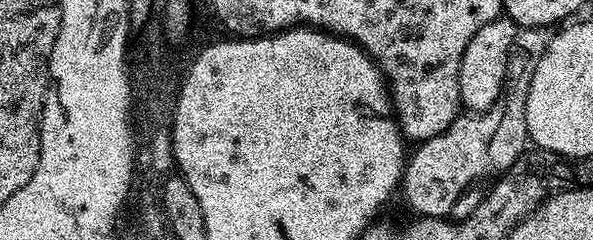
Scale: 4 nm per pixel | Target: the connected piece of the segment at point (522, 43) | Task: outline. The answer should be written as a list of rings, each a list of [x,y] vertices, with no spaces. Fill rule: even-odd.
[[[525,26],[515,31],[515,39],[507,57],[505,80],[497,100],[488,110],[463,112],[441,132],[429,140],[418,143],[410,151],[403,167],[401,195],[421,218],[441,218],[450,215],[453,204],[482,178],[488,180],[511,169],[528,149],[525,104],[529,100],[529,84],[537,72],[537,60],[549,48],[552,31],[546,26]]]

